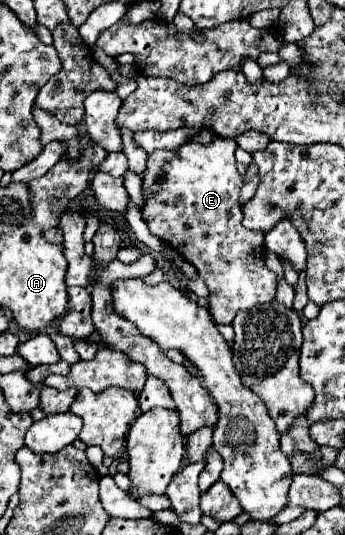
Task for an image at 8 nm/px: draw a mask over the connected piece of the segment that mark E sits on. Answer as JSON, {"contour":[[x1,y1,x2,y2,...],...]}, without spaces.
{"contour":[[214,135,210,143,202,145,190,141,174,151,156,151,148,157,144,173,144,209,142,217,150,227,150,233,176,249,186,261,190,261,198,275,204,279,210,291,210,313,216,323,232,323,240,309,252,309,254,305,268,303,276,295,276,275,264,265,264,235,252,233,242,225,242,209,238,205,240,173,236,171,234,139]]}

